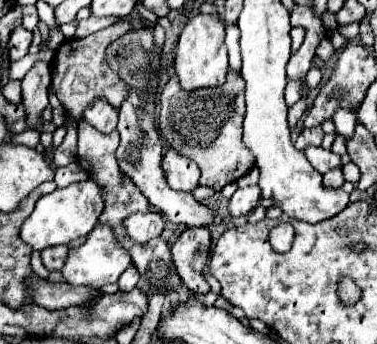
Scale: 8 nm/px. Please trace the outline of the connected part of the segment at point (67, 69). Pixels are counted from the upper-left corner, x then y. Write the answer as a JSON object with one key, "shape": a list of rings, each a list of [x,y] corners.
{"shape":[[[118,21],[106,29],[100,29],[98,33],[84,37],[84,39],[66,39],[60,45],[60,49],[56,51],[54,61],[52,61],[52,85],[54,85],[58,99],[62,101],[64,109],[70,115],[74,115],[78,121],[82,119],[84,109],[88,105],[92,105],[98,97],[104,97],[116,109],[128,97],[126,83],[118,77],[118,73],[114,73],[110,69],[110,65],[106,61],[106,47],[134,29],[154,29],[154,23],[146,21],[142,27],[132,27],[128,21]]]}

